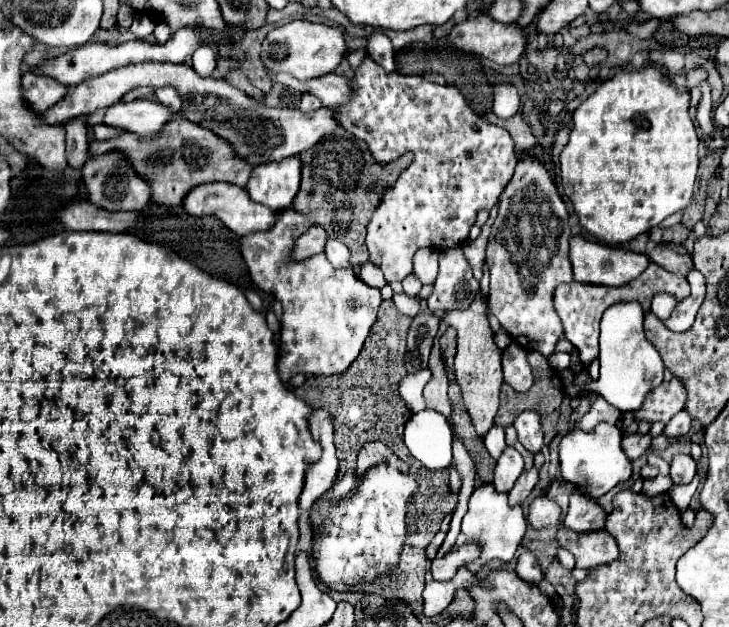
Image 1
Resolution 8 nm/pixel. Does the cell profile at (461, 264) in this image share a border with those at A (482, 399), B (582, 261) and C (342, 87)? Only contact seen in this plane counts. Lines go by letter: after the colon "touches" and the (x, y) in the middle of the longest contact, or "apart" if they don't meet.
A: touches (461, 309)
B: apart
C: apart

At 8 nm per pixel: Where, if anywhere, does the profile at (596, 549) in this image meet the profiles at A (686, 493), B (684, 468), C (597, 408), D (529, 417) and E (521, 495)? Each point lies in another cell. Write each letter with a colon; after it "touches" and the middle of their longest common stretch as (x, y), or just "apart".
A: apart
B: apart
C: apart
D: apart
E: apart

